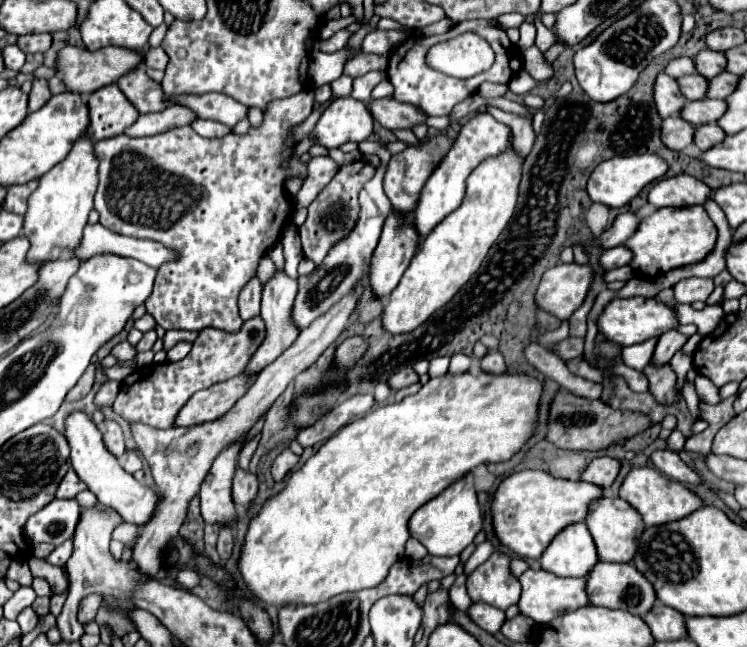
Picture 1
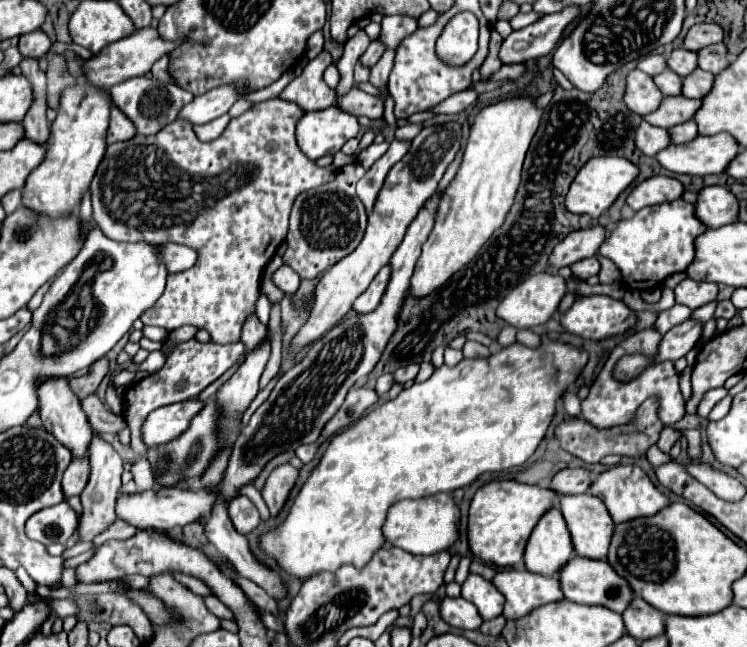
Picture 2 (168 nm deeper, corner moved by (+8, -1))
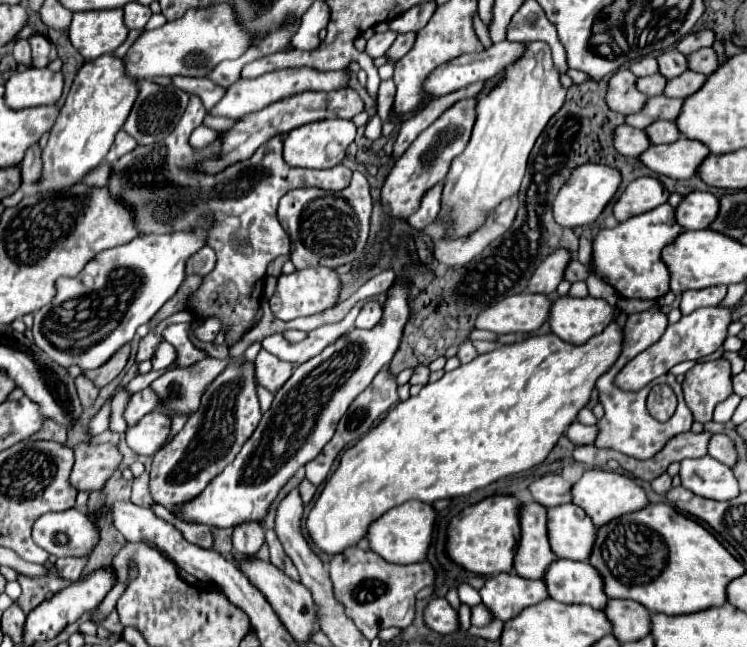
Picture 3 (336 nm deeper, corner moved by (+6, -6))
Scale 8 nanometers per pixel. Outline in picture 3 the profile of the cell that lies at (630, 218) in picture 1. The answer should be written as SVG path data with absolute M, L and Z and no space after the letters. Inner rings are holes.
M566 248L556 250L554 254L550 254L542 266L538 266L538 270L534 272L534 278L530 278L530 286L528 292L540 292L540 294L554 294L556 286L560 284L566 266L572 260L572 252Z

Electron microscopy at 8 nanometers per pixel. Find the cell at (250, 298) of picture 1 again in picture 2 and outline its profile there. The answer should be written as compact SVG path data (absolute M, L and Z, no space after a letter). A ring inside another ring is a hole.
M256 315L250 317L250 319L244 323L244 329L242 329L242 341L244 341L246 353L250 353L252 349L256 349L256 345L260 345L260 341L264 341L264 337L268 337L266 327L258 321Z

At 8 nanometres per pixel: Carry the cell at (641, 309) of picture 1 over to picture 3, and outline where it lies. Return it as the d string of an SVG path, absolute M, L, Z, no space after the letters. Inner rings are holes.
M560 296L554 300L548 322L552 332L564 342L584 344L588 338L600 334L614 320L616 310L606 300L592 296Z

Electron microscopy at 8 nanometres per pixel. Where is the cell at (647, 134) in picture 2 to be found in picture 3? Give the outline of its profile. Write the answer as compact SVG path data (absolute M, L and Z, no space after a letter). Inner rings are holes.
M624 124L624 126L618 126L618 130L616 130L614 146L620 154L638 158L640 154L644 154L652 146L652 142L644 130L634 130L632 126Z

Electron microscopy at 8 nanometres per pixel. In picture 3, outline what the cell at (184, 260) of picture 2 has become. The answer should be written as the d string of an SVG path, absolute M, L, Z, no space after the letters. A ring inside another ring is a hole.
M204 246L194 256L190 256L190 260L186 262L186 274L188 276L192 276L192 274L206 276L214 268L214 262L216 262L214 250L210 246Z

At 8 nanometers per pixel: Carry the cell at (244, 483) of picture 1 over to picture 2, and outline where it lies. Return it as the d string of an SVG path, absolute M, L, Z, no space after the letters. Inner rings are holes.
M238 495L236 499L230 501L228 505L228 515L232 519L232 525L238 533L242 535L248 535L252 533L258 525L260 525L260 515L258 515L258 509L254 507L254 503L244 497L244 495Z

